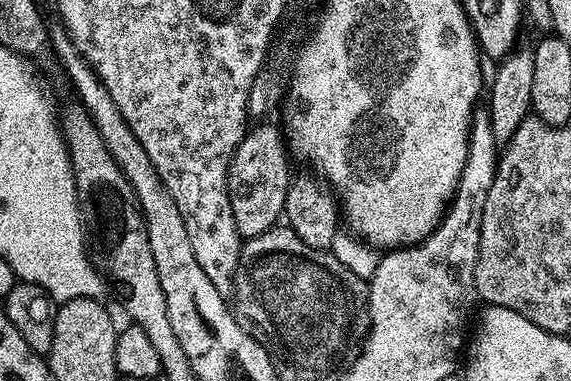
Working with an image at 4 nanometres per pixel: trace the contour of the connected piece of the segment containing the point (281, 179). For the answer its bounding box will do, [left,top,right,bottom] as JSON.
[227,120,291,239]

